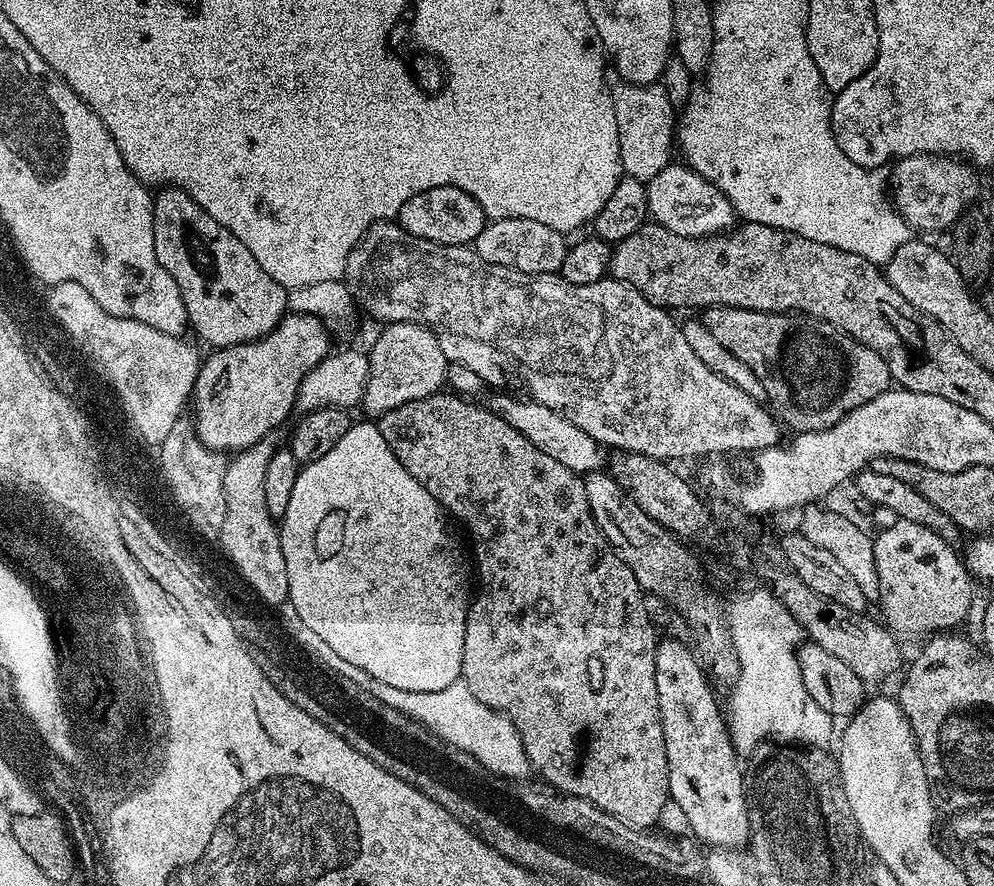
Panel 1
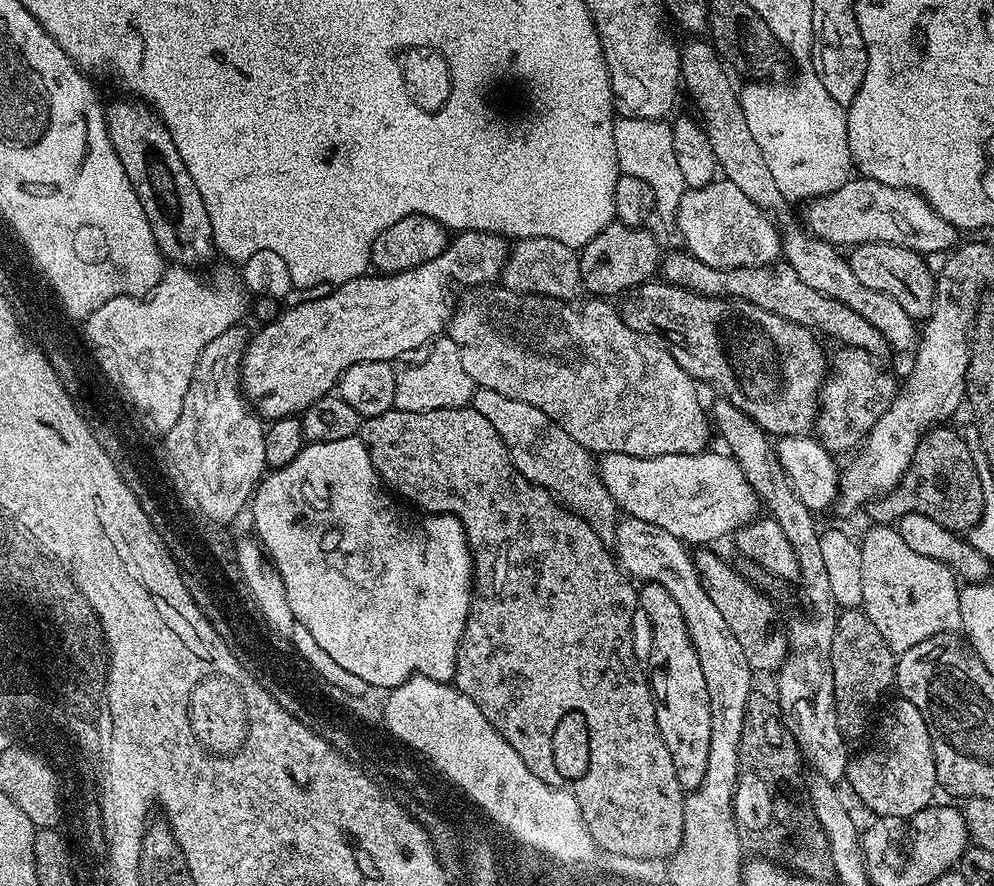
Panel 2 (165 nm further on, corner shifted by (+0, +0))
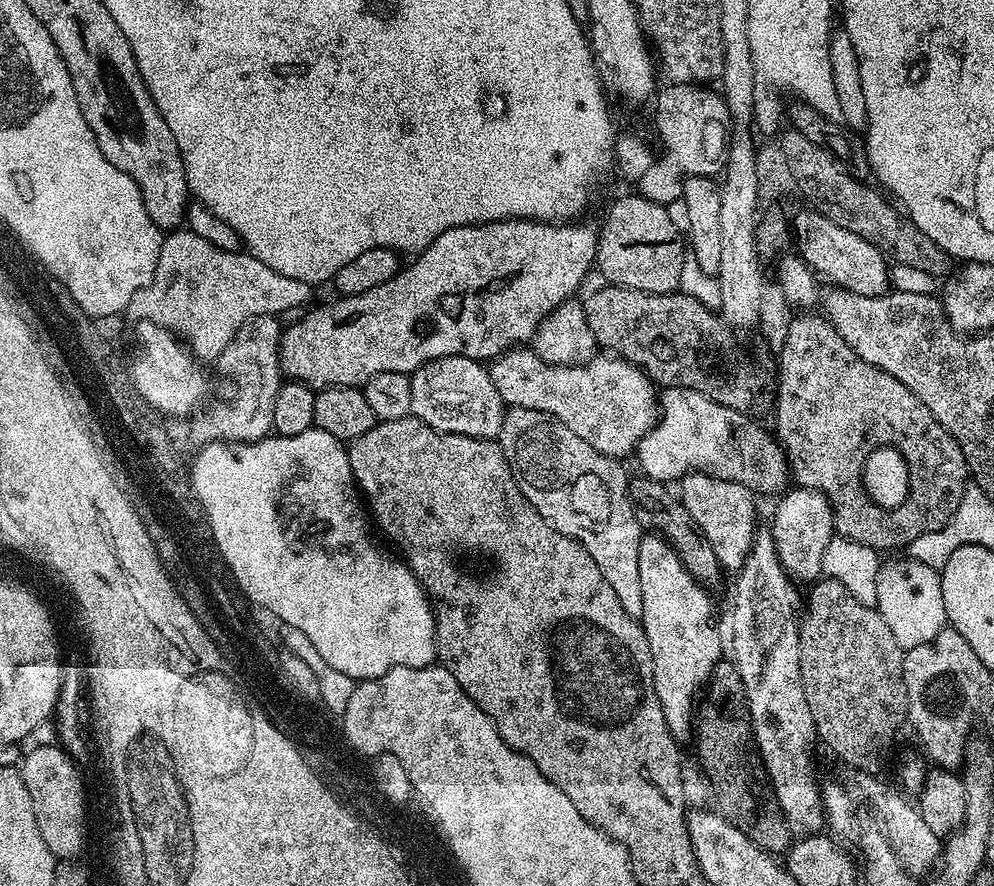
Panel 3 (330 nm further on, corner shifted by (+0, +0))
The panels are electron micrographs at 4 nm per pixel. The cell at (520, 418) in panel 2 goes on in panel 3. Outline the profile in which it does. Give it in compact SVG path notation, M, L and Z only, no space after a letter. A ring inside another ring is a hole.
M509 407L504 413L504 421L500 427L498 437L500 449L504 451L506 462L512 471L518 490L542 514L542 518L554 530L564 536L574 538L594 558L602 578L610 582L610 590L614 590L615 597L622 604L622 610L634 618L642 614L642 582L638 578L638 546L642 535L642 521L635 517L632 509L631 498L628 496L629 474L624 473L624 468L619 459L602 454L590 446L570 426L558 422L545 412L538 410Z

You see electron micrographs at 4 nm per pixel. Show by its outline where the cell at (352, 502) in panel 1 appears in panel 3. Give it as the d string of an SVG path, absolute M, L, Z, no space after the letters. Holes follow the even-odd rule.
M313 426L297 436L269 434L263 440L257 440L255 444L208 442L203 447L202 454L196 456L197 465L194 470L196 491L200 494L200 500L204 500L204 505L208 508L208 516L211 516L213 530L216 532L217 544L215 547L220 553L220 559L226 562L227 570L229 568L232 571L232 576L236 579L235 587L243 593L247 600L263 608L268 608L280 616L282 622L290 623L295 629L309 634L315 631L314 624L320 618L322 620L324 617L328 617L331 612L337 612L333 623L340 627L340 639L336 642L340 648L329 645L326 652L332 663L342 670L342 674L346 674L357 682L372 680L375 676L383 676L389 668L398 666L427 668L437 659L436 626L430 597L403 559L396 558L396 561L392 561L391 554L380 552L379 546L372 541L373 529L366 519L365 501L358 498L358 489L352 479L348 449L338 438L334 438L334 434L326 434L326 430Z

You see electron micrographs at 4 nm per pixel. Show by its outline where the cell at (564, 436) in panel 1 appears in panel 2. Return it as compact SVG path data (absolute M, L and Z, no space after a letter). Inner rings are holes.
M712 451L661 456L631 456L605 452L599 457L598 467L602 482L606 490L610 490L610 498L614 498L621 513L642 518L642 522L654 522L654 526L670 530L674 538L683 540L689 546L712 546L715 545L715 540L720 540L723 536L731 537L745 524L752 523L762 512L762 501L736 457L723 451Z

